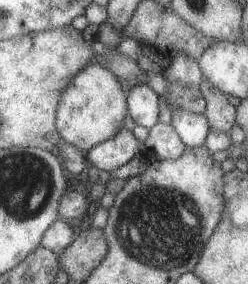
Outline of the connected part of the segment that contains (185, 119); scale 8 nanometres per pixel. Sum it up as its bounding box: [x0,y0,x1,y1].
[170,107,211,147]

